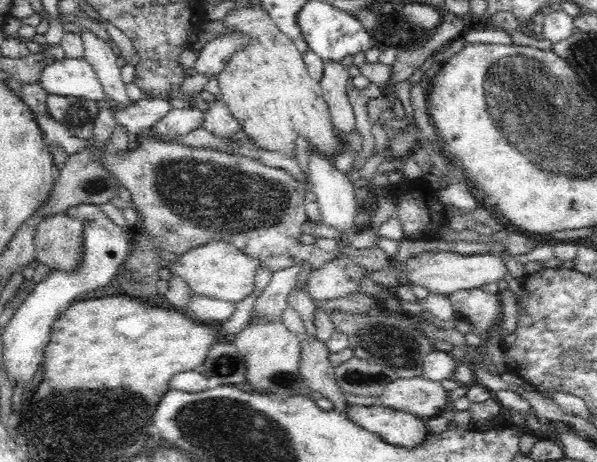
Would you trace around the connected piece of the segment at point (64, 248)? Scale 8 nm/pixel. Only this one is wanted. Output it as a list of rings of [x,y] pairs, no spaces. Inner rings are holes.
[[[67,213],[43,217],[33,239],[35,258],[56,271],[76,271],[81,262],[83,225]]]

